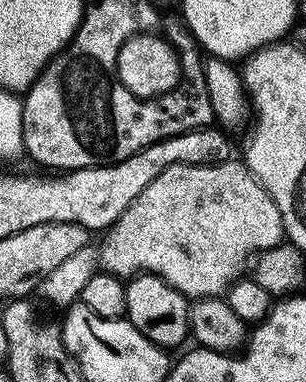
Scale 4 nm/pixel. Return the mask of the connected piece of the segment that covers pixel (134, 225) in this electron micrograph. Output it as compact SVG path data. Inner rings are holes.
M230 160L204 166L175 165L167 168L159 176L155 176L155 180L151 180L151 184L147 184L147 188L143 188L143 192L139 192L139 196L135 196L135 200L125 209L123 216L119 216L119 220L104 231L102 238L105 239L99 242L99 266L104 273L115 274L122 280L128 280L135 274L154 274L163 280L167 280L167 284L171 284L171 288L175 288L186 298L196 300L198 298L215 298L224 295L229 287L246 273L247 267L254 256L257 256L263 250L269 250L282 244L285 238L285 229L281 223L279 208L275 208L275 200L271 200L271 196L259 184L256 176L249 171L244 161Z

